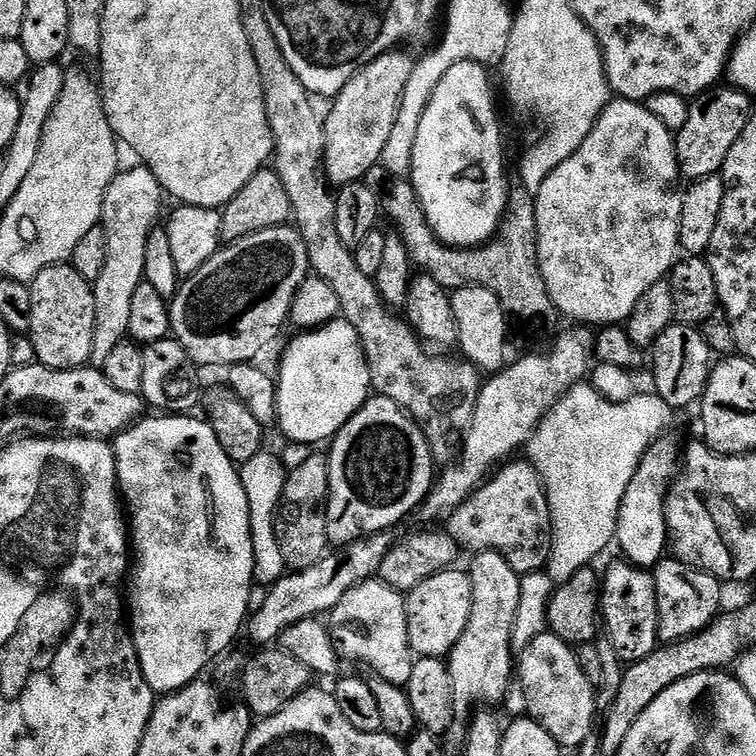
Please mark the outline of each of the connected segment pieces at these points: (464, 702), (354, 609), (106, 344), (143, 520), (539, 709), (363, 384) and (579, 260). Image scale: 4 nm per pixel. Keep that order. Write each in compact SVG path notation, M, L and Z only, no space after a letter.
M477 552L471 557L472 568L470 567L470 579L472 582L472 605L470 606L470 622L466 622L466 630L462 634L462 638L458 638L458 642L452 648L450 655L447 657L446 663L448 665L448 672L452 676L452 695L455 703L460 704L464 708L472 708L475 704L482 704L478 706L492 706L488 704L496 704L505 699L509 695L508 683L513 683L514 680L514 649L512 646L512 631L515 628L515 618L518 614L519 608L519 592L521 573L516 572L510 566L510 562L500 552Z
M379 578L363 580L358 586L346 590L342 602L338 602L330 613L332 645L341 661L365 664L369 673L391 684L406 686L414 663L406 626L407 609L405 593L391 588Z
M136 166L125 167L117 172L116 177L110 182L106 190L106 198L102 206L102 227L106 230L106 267L100 277L92 284L94 294L94 346L92 347L91 367L103 369L106 357L128 336L130 326L130 305L134 299L134 290L144 283L144 267L146 266L146 238L150 238L153 228L157 227L160 216L160 207L166 201L166 193L154 178L149 168Z
M152 414L147 418L141 419L139 422L132 425L131 428L127 428L125 432L121 432L119 436L114 440L114 451L116 453L116 479L118 481L119 491L122 493L123 503L126 505L127 515L130 517L130 544L134 549L134 575L130 580L130 631L132 634L132 641L134 646L138 650L138 662L142 666L142 674L146 678L146 682L152 691L157 694L171 694L180 691L181 688L193 683L197 679L196 676L204 667L211 665L217 658L223 657L225 653L232 647L232 639L235 638L239 632L245 627L246 621L250 616L250 607L248 608L248 599L252 596L252 588L254 589L254 547L251 545L251 524L250 524L250 502L247 500L246 490L243 489L243 484L240 481L240 473L237 465L232 463L230 458L226 456L226 452L222 450L222 445L218 442L218 438L215 436L214 430L211 428L207 419L200 418L195 420L195 415L192 414Z
M547 630L534 638L525 649L518 652L518 684L522 691L523 704L527 715L536 720L560 744L561 749L576 750L580 747L588 735L594 732L592 723L596 720L598 705L595 702L596 689L594 685L582 674L582 666L578 662L573 645L568 644L562 638L558 638L553 632Z
M337 318L300 334L300 337L288 348L284 361L280 364L280 376L278 372L278 387L276 389L276 411L279 431L284 431L291 443L306 443L319 446L320 443L331 441L336 433L350 422L352 415L357 412L364 403L370 399L373 391L368 359L364 353L362 342L358 338L358 330L350 326L350 322L343 318Z
M613 99L598 122L590 130L586 142L578 146L578 150L562 166L558 166L542 182L542 186L534 194L536 197L536 217L538 218L538 258L542 278L546 282L546 290L550 290L550 298L554 302L557 313L561 317L569 316L572 322L580 326L620 326L631 316L635 303L652 286L663 281L671 272L673 264L678 259L680 247L680 219L682 218L682 188L676 183L681 183L680 167L676 161L676 141L673 133L668 133L668 128L648 109L643 103L635 100Z

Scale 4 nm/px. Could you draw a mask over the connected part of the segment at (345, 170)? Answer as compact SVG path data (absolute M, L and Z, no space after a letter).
M400 50L383 52L378 59L370 62L365 68L360 68L350 82L331 101L332 109L328 116L323 117L324 126L324 162L323 175L329 185L343 186L355 184L365 179L364 175L371 173L380 164L382 150L386 150L386 141L390 139L390 130L394 130L394 118L398 118L398 106L402 98L402 90L406 90L406 82L410 82L413 57L403 56Z

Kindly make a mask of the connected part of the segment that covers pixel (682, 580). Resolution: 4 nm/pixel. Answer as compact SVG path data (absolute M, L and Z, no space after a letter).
M664 558L654 568L657 590L657 630L664 642L684 640L692 632L700 632L716 619L721 611L721 581L699 572L675 558Z

